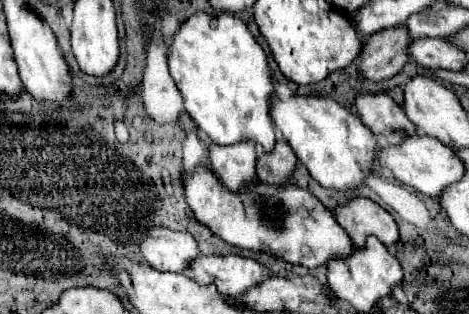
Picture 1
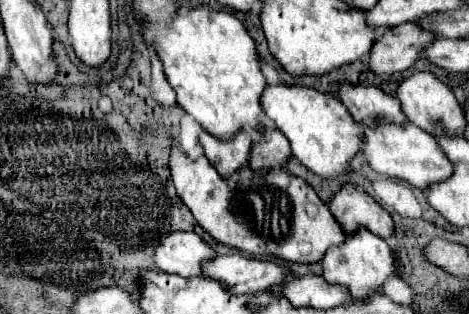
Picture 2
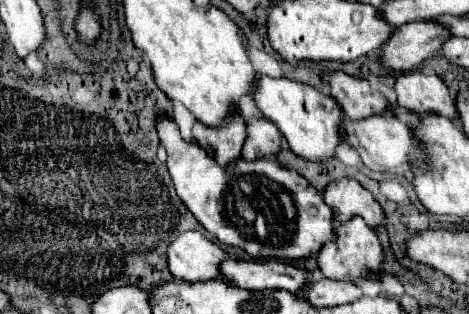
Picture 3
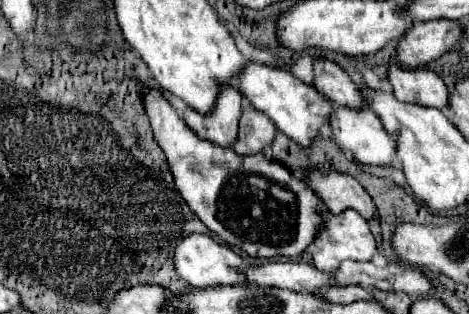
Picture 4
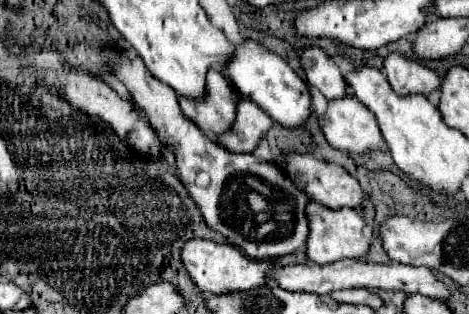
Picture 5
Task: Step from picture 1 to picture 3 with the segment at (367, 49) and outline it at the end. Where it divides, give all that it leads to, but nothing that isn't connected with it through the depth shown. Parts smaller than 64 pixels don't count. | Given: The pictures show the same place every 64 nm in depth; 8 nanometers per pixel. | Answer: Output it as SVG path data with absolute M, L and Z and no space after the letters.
M434 20L408 22L382 48L382 64L392 72L410 72L424 60L436 56L450 36L450 28Z

